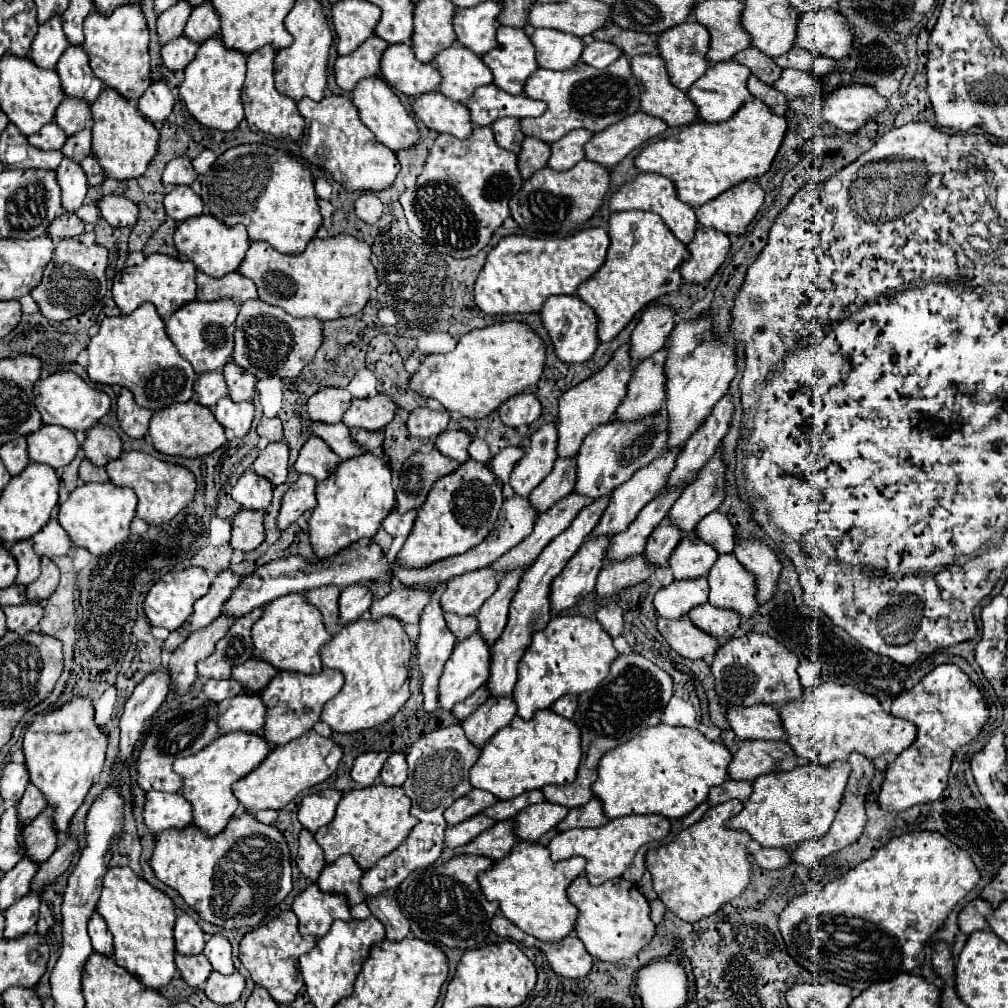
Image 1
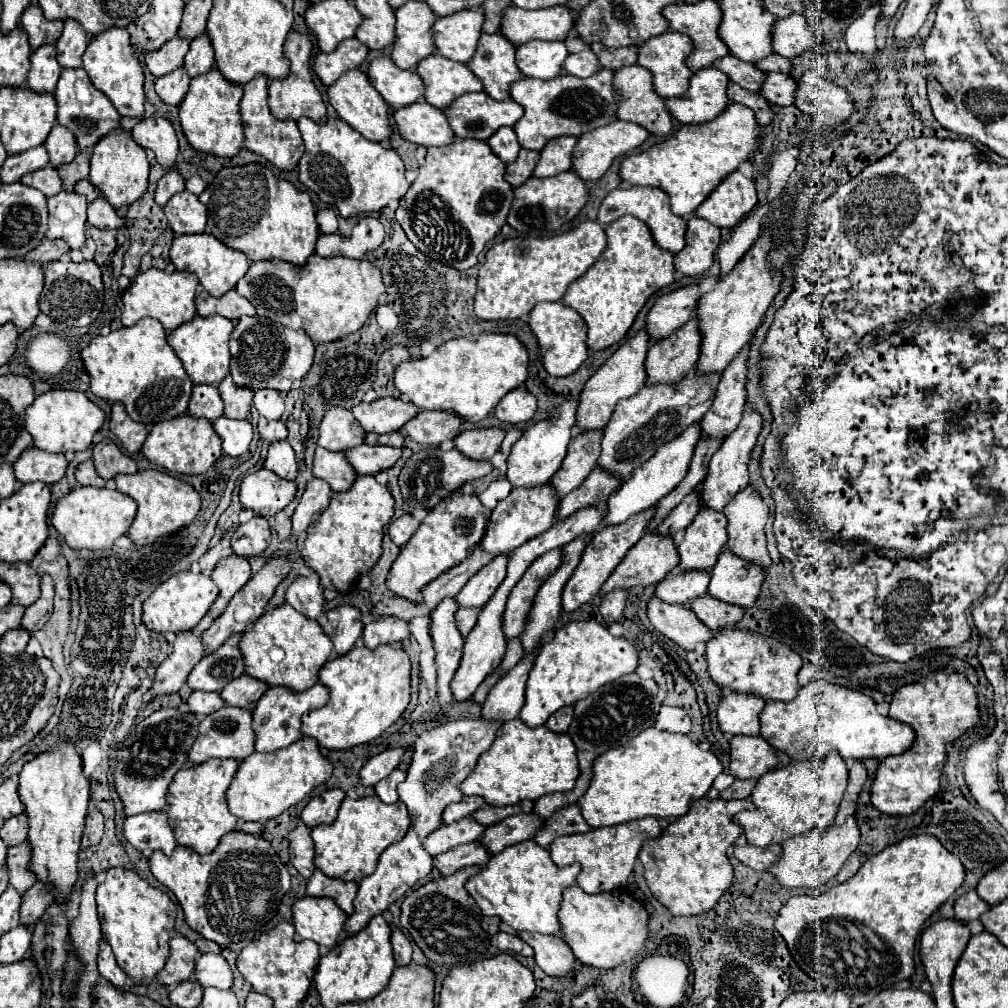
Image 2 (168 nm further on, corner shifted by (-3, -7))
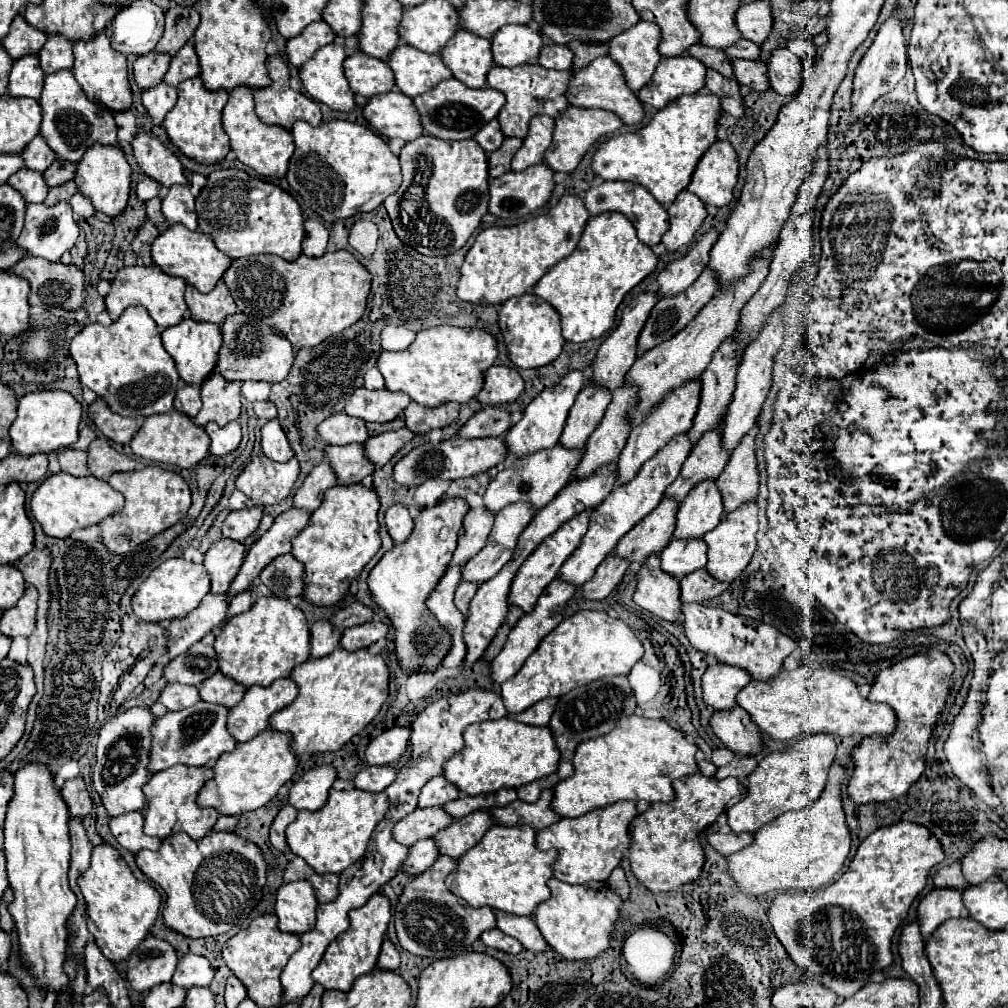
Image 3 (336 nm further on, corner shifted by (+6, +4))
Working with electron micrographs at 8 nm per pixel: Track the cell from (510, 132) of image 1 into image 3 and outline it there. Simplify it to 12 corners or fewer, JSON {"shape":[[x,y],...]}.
{"shape":[[489,121],[475,139],[487,153],[501,147],[499,121]]}

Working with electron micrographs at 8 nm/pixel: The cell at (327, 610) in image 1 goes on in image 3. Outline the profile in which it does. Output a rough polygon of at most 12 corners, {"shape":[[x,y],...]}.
{"shape":[[291,553],[271,561],[259,579],[275,597],[303,595],[303,565]]}

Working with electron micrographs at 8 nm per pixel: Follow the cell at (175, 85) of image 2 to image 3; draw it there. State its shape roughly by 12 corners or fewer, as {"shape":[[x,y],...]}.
{"shape":[[165,81],[143,91],[155,125],[177,101],[177,87]]}

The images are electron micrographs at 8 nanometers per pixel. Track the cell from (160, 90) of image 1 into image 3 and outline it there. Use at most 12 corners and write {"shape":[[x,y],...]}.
{"shape":[[153,133],[131,147],[145,175],[163,187],[187,185],[177,155]]}

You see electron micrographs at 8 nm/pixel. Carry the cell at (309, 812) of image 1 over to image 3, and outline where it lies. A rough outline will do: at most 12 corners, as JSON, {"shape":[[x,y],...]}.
{"shape":[[331,765],[309,769],[289,791],[295,809],[317,811],[337,779]]}

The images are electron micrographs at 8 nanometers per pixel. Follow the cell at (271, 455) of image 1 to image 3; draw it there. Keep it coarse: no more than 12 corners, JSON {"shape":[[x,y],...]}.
{"shape":[[277,419],[261,427],[261,449],[273,461],[293,459]]}

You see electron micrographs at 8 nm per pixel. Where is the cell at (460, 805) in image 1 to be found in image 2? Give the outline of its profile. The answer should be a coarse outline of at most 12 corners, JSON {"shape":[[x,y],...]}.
{"shape":[[464,796],[444,810],[442,822],[470,816],[484,806],[480,796]]}

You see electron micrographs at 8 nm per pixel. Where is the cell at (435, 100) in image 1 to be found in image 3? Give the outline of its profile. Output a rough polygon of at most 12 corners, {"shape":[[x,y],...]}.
{"shape":[[401,91],[375,95],[363,109],[379,135],[413,141],[421,115]]}

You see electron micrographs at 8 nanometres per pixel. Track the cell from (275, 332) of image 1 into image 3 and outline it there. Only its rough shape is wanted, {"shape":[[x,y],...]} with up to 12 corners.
{"shape":[[235,313],[221,325],[227,381],[279,383],[295,349]]}

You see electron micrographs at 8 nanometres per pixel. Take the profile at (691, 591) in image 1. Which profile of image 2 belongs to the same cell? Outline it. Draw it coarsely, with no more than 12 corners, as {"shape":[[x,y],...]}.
{"shape":[[678,572],[656,586],[668,604],[708,592],[708,572]]}

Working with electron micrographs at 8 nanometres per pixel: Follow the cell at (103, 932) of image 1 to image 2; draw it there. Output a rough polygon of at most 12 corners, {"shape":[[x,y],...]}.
{"shape":[[102,940],[98,972],[120,992],[126,990],[126,974],[118,968],[110,944]]}

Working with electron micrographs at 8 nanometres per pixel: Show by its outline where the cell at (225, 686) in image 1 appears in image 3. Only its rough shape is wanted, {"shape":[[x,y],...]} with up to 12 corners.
{"shape":[[169,683],[159,701],[179,711],[199,701],[199,689]]}

